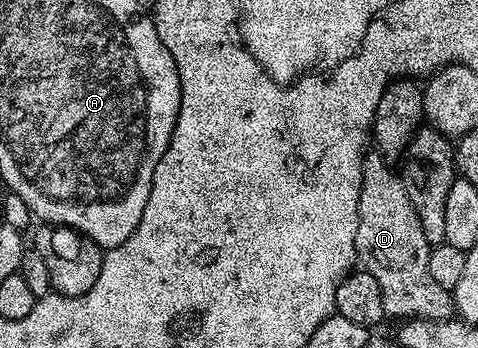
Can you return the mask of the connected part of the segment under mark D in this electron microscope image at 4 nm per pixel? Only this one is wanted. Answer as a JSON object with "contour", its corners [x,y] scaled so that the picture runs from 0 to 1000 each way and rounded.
{"contour":[[[778,431],[764,445],[757,489],[757,546],[749,569],[749,672],[745,675],[745,744],[759,779],[782,787],[791,825],[799,833],[799,879],[805,911],[831,908],[831,922],[847,920],[933,920],[948,905],[950,865],[935,828],[916,822],[900,790],[900,730],[906,704],[897,701],[891,672],[883,672],[883,638],[866,626],[866,580],[849,557],[843,503],[828,494],[791,434]]]}

